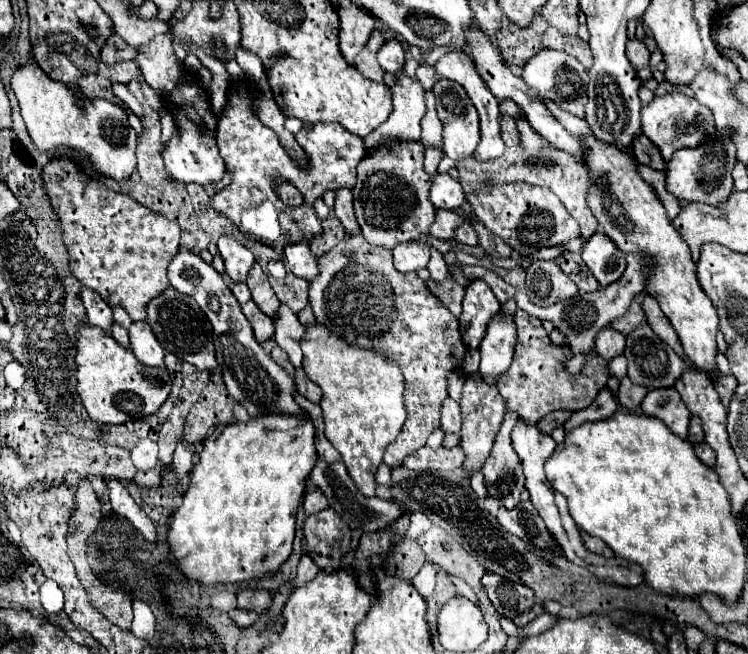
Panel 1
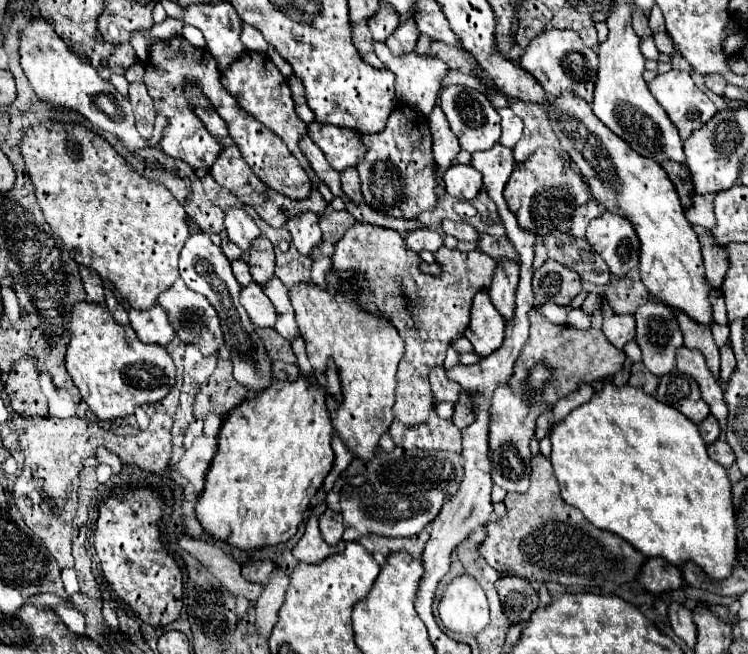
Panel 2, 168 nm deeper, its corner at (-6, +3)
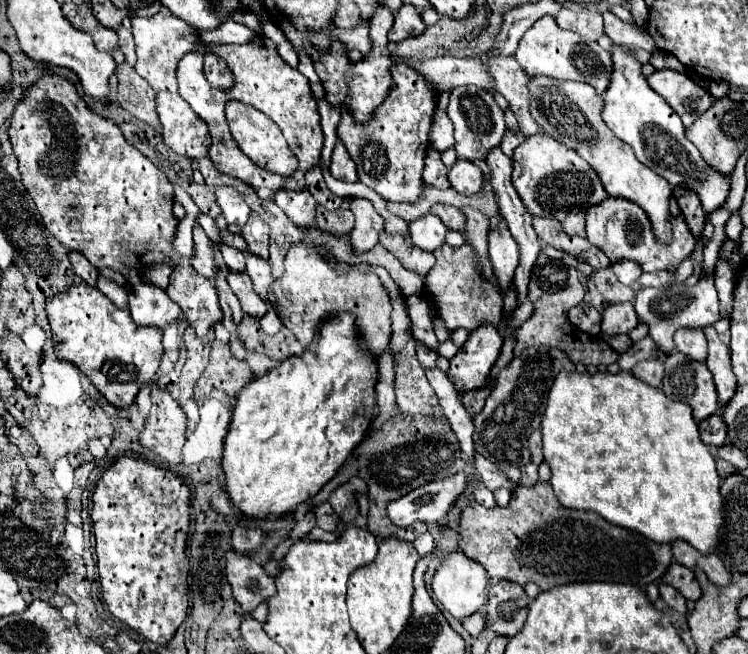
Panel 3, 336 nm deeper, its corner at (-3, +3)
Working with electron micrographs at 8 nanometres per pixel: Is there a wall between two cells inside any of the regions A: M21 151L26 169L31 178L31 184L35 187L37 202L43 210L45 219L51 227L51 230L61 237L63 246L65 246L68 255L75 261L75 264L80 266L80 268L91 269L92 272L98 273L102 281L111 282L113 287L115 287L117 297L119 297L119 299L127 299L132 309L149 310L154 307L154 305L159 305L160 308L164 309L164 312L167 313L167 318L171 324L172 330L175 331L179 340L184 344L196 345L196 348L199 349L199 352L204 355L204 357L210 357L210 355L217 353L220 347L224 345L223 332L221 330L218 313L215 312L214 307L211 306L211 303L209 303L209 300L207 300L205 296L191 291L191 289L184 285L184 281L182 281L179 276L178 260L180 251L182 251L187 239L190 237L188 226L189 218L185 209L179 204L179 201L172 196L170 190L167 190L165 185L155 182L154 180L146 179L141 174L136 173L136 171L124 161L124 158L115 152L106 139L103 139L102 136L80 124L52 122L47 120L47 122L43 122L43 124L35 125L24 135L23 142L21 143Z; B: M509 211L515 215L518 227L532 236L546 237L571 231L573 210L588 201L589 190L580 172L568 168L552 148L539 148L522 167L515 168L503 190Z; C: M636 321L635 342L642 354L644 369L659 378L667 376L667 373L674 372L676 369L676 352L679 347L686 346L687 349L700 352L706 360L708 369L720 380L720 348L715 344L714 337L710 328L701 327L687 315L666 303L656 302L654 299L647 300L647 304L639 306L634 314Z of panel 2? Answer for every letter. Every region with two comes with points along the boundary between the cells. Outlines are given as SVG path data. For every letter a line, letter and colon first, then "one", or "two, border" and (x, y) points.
A: two, border (179, 278), (155, 299), (156, 304)
B: one
C: two, border (673, 310), (671, 317), (678, 326), (684, 345)

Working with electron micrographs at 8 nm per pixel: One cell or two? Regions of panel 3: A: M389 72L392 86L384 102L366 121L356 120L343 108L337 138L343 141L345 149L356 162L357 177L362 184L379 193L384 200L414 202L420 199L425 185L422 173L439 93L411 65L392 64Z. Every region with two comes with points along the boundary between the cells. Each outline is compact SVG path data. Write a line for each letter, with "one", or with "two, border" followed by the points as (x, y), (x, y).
A: one

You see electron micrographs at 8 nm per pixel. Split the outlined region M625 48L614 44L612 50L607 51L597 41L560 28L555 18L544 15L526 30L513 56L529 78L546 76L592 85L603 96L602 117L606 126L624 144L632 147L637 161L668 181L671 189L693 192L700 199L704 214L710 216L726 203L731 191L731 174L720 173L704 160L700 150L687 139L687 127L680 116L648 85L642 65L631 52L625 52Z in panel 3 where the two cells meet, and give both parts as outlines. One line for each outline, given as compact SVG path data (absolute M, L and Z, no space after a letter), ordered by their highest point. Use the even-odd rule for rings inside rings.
M548 15L538 18L532 27L526 30L513 56L529 78L546 76L584 82L592 85L601 96L606 94L614 69L611 51L600 47L597 41L588 40L573 31L560 28L555 18Z
M614 44L611 50L614 69L603 96L605 105L602 117L606 126L624 144L632 147L637 161L668 181L671 189L681 188L698 196L704 214L710 216L726 203L731 191L731 174L720 173L704 160L700 150L687 139L687 127L680 116L648 85L641 70L642 65L631 52L625 52L625 48Z

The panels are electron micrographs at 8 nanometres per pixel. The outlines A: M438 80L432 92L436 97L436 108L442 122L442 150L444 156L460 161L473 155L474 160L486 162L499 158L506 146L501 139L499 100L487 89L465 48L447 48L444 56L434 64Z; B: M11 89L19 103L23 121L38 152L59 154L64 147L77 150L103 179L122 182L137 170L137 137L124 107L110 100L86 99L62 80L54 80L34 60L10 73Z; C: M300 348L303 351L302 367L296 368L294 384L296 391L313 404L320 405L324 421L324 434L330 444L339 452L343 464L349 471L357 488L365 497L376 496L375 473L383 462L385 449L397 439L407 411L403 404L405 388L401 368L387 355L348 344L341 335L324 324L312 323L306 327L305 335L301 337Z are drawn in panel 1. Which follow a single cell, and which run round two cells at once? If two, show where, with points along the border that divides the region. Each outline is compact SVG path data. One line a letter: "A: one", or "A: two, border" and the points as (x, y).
A: two, border (439, 78), (444, 77), (456, 81), (477, 110), (480, 140), (473, 154)
B: one
C: two, border (302, 366), (306, 375), (320, 389), (320, 404)

